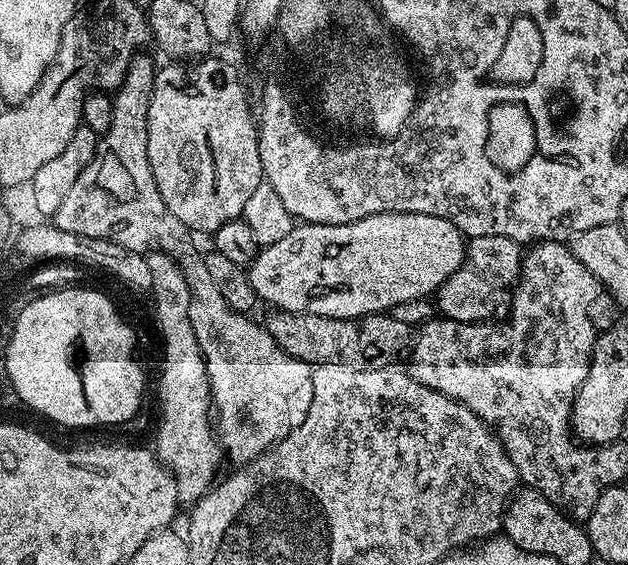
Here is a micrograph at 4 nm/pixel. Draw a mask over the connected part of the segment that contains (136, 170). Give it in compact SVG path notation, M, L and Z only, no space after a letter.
M142 52L131 60L123 84L112 95L115 116L111 116L111 128L97 140L97 157L83 168L79 180L67 192L59 212L51 216L52 225L67 232L75 232L88 238L106 238L128 250L138 252L156 252L171 256L179 264L189 289L189 315L195 340L201 349L201 355L209 377L209 394L213 397L212 413L215 415L215 433L224 457L233 464L254 462L260 454L265 454L275 443L281 442L292 430L299 428L307 420L307 408L311 408L311 380L313 367L303 360L291 357L285 349L273 339L264 325L252 322L249 314L240 314L223 300L215 280L207 272L202 251L197 251L193 243L194 235L188 226L174 216L171 208L163 204L155 176L151 172L151 160L147 160L147 108L153 91L155 65Z

